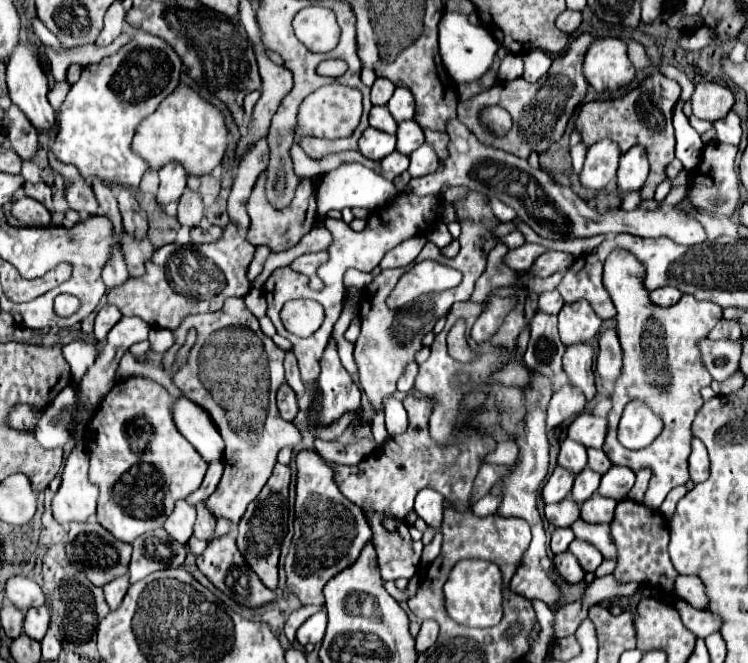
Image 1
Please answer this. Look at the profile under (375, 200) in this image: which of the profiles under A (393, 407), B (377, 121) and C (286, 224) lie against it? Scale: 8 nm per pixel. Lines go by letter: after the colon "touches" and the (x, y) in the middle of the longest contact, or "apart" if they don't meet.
A: apart
B: apart
C: touches (316, 201)

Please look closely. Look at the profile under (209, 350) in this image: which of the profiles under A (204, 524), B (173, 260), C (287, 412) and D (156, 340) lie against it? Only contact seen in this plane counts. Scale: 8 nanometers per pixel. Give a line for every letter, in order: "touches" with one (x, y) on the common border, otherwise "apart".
A: touches (210, 510)
B: touches (206, 312)
C: touches (277, 407)
D: touches (172, 344)

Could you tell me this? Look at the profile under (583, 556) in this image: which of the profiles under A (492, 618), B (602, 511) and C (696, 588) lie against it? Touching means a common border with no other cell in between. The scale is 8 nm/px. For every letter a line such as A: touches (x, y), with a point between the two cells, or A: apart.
A: apart
B: apart
C: apart

